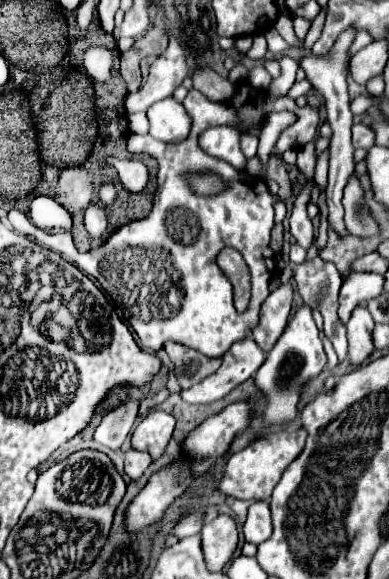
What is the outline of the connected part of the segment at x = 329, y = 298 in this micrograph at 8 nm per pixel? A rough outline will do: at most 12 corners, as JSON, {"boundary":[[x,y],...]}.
{"boundary":[[320,257],[294,265],[298,293],[324,317],[324,335],[346,359],[338,317],[342,277]]}

